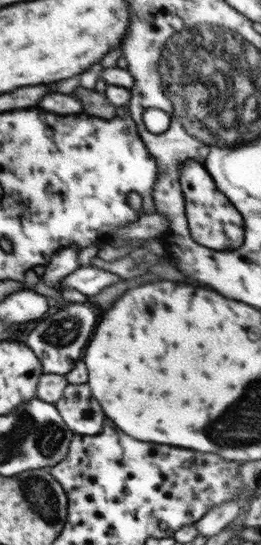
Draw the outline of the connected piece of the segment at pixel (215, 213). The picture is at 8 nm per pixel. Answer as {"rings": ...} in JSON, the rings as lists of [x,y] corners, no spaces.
{"rings":[[[184,161],[178,165],[179,183],[184,193],[185,214],[192,239],[213,251],[234,251],[243,245],[245,225],[240,212],[217,189],[211,174],[202,162]]]}

